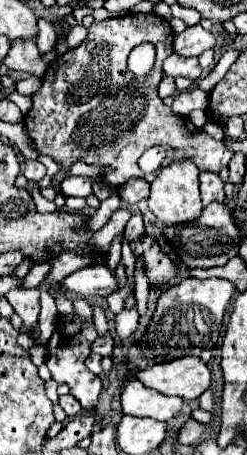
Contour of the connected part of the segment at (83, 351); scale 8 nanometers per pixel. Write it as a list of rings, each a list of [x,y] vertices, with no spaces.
[[[77,316],[67,322],[67,320],[57,320],[55,322],[55,332],[47,344],[47,350],[49,350],[49,356],[47,356],[47,368],[53,376],[55,382],[65,382],[69,388],[71,388],[71,394],[81,402],[83,410],[87,412],[93,412],[99,404],[99,394],[103,390],[103,384],[101,384],[101,378],[95,376],[93,372],[89,372],[85,368],[85,358],[87,358],[87,352],[91,352],[91,342],[97,338],[97,332],[93,328],[93,324],[85,324],[81,322]]]

